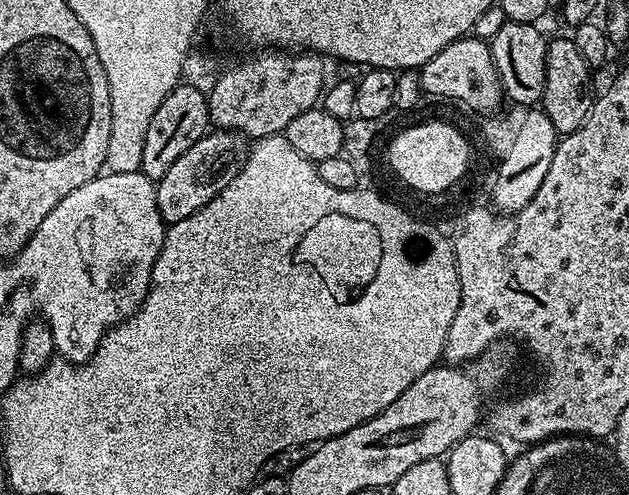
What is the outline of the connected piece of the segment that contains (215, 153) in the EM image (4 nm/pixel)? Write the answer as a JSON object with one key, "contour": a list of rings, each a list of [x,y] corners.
{"contour":[[[212,130],[194,142],[194,146],[190,146],[190,150],[186,150],[186,154],[182,154],[182,158],[178,158],[178,162],[174,162],[174,166],[170,166],[170,170],[166,170],[166,174],[155,181],[158,214],[162,214],[165,225],[190,218],[190,214],[202,210],[206,202],[226,190],[226,186],[230,186],[248,161],[249,151],[249,141],[239,132]]]}

